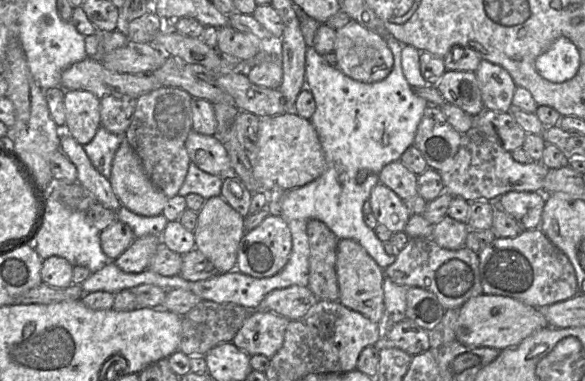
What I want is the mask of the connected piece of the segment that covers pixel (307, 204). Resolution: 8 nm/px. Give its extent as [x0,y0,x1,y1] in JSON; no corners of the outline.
[80,33,430,311]

